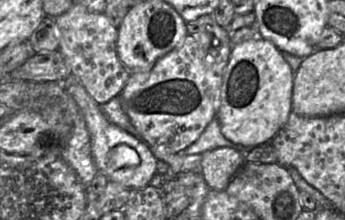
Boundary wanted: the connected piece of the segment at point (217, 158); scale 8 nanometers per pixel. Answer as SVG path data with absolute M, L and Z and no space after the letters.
M230 147L215 148L201 155L201 175L209 189L217 191L225 190L239 168L247 162L242 153Z

